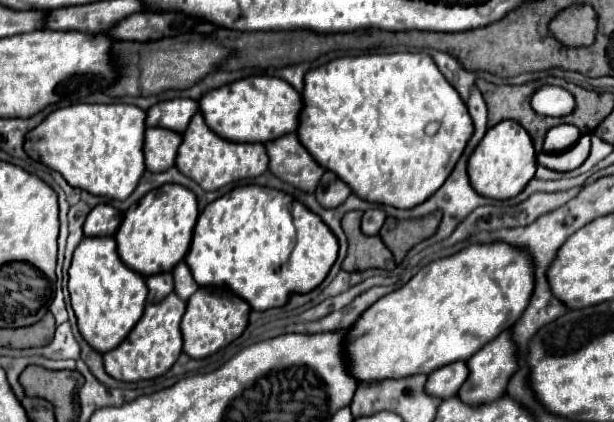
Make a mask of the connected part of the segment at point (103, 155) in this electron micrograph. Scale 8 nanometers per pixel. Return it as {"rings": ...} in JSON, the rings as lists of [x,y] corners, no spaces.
{"rings":[[[72,104],[56,108],[26,134],[24,150],[30,158],[58,170],[74,188],[126,200],[144,172],[144,118],[146,112],[132,104]]]}

